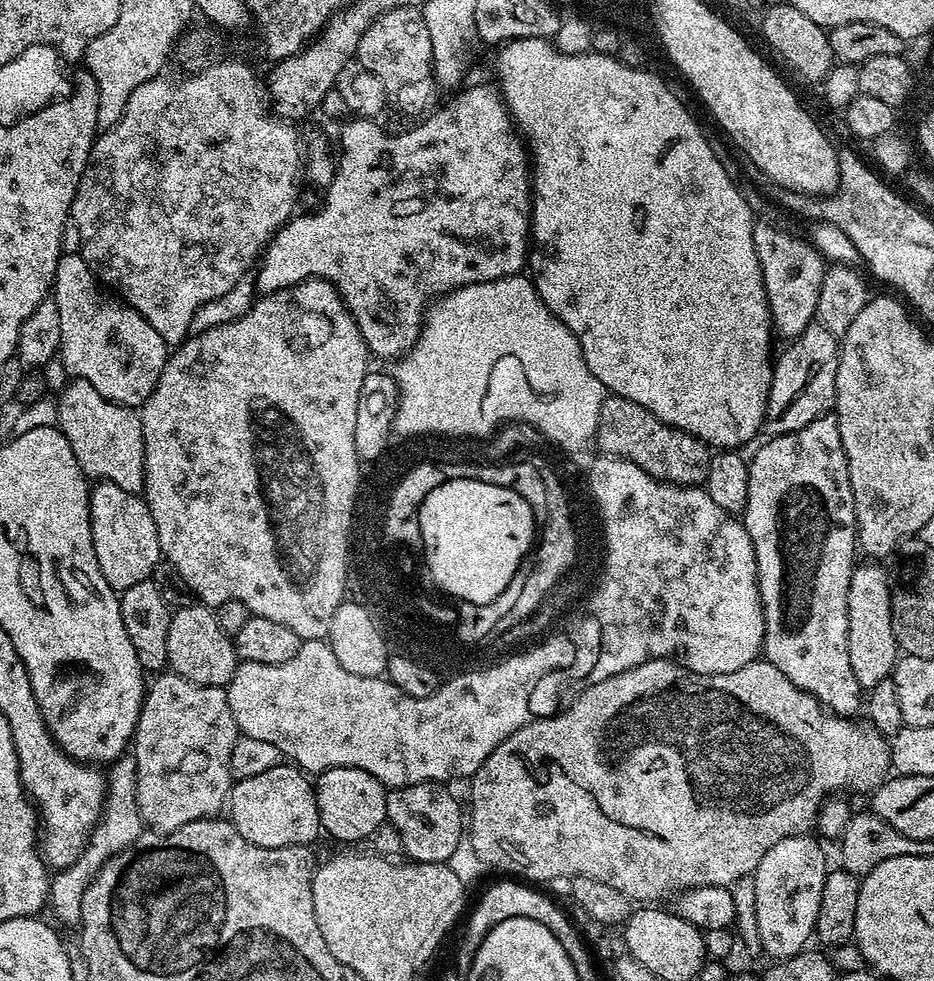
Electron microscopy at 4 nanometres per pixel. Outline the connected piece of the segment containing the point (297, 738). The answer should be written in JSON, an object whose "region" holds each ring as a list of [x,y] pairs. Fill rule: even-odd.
{"region":[[[549,635],[545,644],[538,645],[533,652],[524,652],[521,656],[512,656],[509,660],[504,660],[501,664],[496,664],[493,668],[486,669],[485,672],[465,671],[463,674],[444,680],[436,689],[434,695],[427,696],[426,698],[414,698],[413,696],[406,695],[402,690],[398,690],[393,686],[392,681],[387,678],[379,676],[362,678],[358,674],[350,674],[350,670],[342,670],[342,662],[338,662],[338,658],[334,658],[334,650],[327,642],[324,640],[306,640],[301,643],[298,654],[294,654],[294,658],[290,658],[290,662],[282,662],[282,666],[262,666],[262,662],[237,663],[234,674],[226,686],[226,691],[237,729],[245,736],[258,738],[261,742],[271,742],[273,746],[278,746],[281,757],[294,762],[295,767],[303,770],[305,773],[319,774],[327,768],[361,768],[370,774],[374,774],[374,778],[381,780],[389,789],[410,786],[411,784],[449,782],[448,780],[460,780],[463,776],[464,779],[471,778],[480,769],[482,762],[486,762],[488,755],[499,744],[506,742],[506,738],[510,738],[510,734],[514,734],[520,727],[528,723],[530,719],[528,713],[530,702],[534,698],[532,687],[544,675],[555,673],[556,667],[550,660],[554,660],[554,656],[556,658],[560,656],[558,648],[562,648],[562,644],[558,642],[554,635]]]}

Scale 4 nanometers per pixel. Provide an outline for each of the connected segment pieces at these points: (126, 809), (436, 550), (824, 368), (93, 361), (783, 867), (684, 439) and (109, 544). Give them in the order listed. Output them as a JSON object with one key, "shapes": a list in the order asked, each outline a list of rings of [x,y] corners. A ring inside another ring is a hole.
{"shapes":[[[[124,753],[113,760],[106,772],[108,795],[104,798],[104,810],[87,844],[80,849],[80,857],[68,868],[61,868],[50,880],[50,912],[64,924],[79,925],[82,914],[82,898],[92,885],[92,879],[100,873],[100,867],[111,856],[119,856],[131,849],[137,838],[143,835],[144,823],[137,806],[137,762],[135,755]]],[[[449,482],[448,488],[439,488],[432,491],[432,496],[427,496],[424,504],[424,541],[426,542],[426,558],[431,561],[431,568],[439,583],[449,588],[452,592],[472,592],[472,600],[484,600],[490,592],[490,584],[496,584],[496,576],[504,576],[504,570],[510,570],[514,566],[514,561],[521,561],[526,558],[532,550],[533,541],[538,536],[538,516],[532,511],[529,502],[522,498],[521,494],[505,486],[491,485],[484,482]]],[[[813,322],[802,334],[791,337],[789,344],[792,345],[774,360],[763,426],[769,437],[802,430],[818,417],[829,415],[836,406],[840,340],[826,326]]],[[[78,254],[61,255],[50,296],[58,306],[58,318],[62,322],[58,355],[69,377],[90,382],[102,398],[115,404],[135,409],[143,406],[170,355],[162,334],[138,310],[105,291],[90,265]]],[[[805,834],[781,840],[762,856],[753,872],[760,945],[763,953],[774,960],[796,956],[815,933],[828,865],[821,846],[810,837]]],[[[611,394],[605,395],[602,402],[600,427],[596,429],[594,444],[605,456],[625,456],[656,480],[681,486],[703,485],[714,455],[713,449],[697,436],[654,418],[650,410],[638,406],[638,402],[630,402],[630,398]]],[[[108,480],[99,481],[91,489],[90,526],[94,538],[94,554],[102,570],[102,578],[110,582],[116,593],[125,592],[138,582],[153,579],[153,572],[162,563],[158,546],[158,529],[143,495],[122,490]]]]}

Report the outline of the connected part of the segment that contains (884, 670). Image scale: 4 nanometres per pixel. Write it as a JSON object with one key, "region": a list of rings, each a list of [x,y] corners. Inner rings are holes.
{"region":[[[860,562],[852,569],[850,578],[850,594],[848,595],[848,653],[850,654],[850,667],[854,670],[854,678],[860,683],[861,689],[870,690],[878,686],[878,682],[889,679],[893,668],[896,667],[898,649],[894,630],[892,629],[892,594],[893,589],[888,588],[888,576],[880,569],[876,562]]]}

